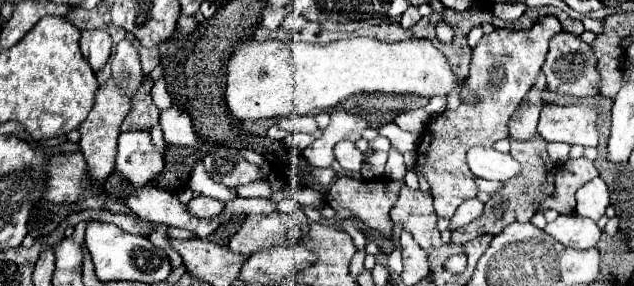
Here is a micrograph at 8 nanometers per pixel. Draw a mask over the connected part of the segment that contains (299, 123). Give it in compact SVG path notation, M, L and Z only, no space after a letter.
M303 115L303 117L287 117L283 119L283 129L287 129L287 137L291 135L289 131L299 131L299 133L313 133L317 131L317 123L315 123L315 117L313 115Z

